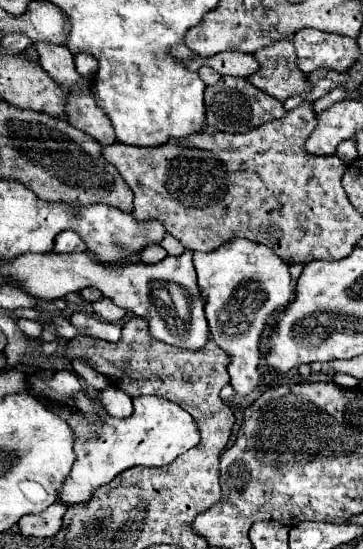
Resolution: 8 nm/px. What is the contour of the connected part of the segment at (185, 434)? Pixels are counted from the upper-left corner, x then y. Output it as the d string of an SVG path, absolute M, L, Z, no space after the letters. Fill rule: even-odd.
M148 395L148 397L138 397L136 399L136 409L130 417L126 419L88 419L84 413L76 407L64 405L64 403L50 403L44 401L52 411L60 415L68 425L72 425L72 431L76 435L76 463L72 465L72 471L68 479L64 479L60 487L60 503L66 505L78 505L86 503L92 493L110 483L118 473L124 469L130 469L132 465L168 465L172 463L178 455L186 453L190 447L200 443L200 431L196 421L190 417L188 411L184 411L180 405Z

